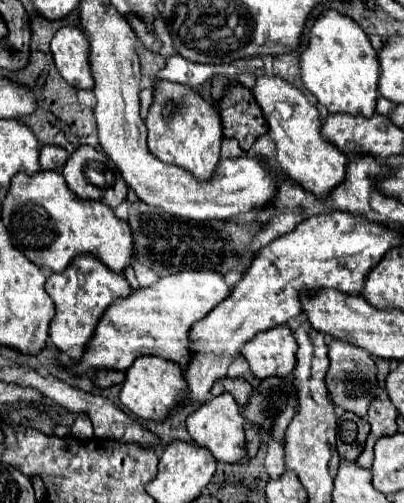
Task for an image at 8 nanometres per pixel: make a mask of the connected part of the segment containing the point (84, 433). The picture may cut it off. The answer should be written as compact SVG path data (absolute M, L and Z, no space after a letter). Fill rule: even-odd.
M80 415L80 417L74 421L74 425L70 427L70 431L72 431L72 437L78 439L78 441L90 441L90 439L94 439L92 423L90 423L90 419L86 419L84 415Z

